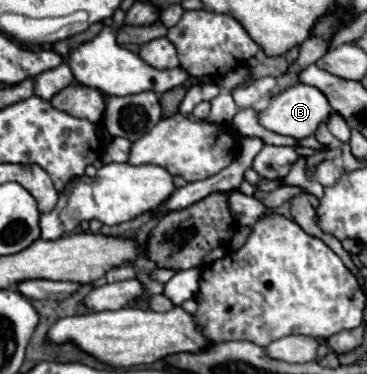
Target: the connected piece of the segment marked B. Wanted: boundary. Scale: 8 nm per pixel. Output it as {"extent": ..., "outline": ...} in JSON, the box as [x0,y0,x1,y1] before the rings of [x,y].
{"extent":[257,84,329,140],"outline":[[[297,84],[297,86],[291,86],[287,90],[283,90],[281,94],[271,94],[269,100],[267,100],[267,106],[265,110],[261,110],[257,114],[259,118],[259,124],[271,132],[277,132],[277,134],[283,134],[283,136],[293,136],[297,140],[301,138],[307,138],[307,136],[313,136],[317,126],[321,122],[327,120],[329,116],[329,104],[327,104],[327,98],[321,94],[321,90],[313,88],[313,86],[305,86],[305,84]]]}

